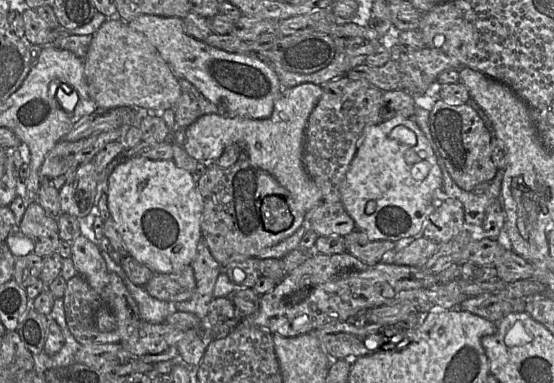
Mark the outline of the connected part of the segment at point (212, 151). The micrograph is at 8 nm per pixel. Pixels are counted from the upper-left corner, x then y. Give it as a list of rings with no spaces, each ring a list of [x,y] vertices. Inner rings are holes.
[[[312,83],[283,88],[267,119],[203,115],[186,128],[184,148],[192,158],[208,165],[214,163],[229,145],[241,145],[242,152],[238,161],[249,160],[256,167],[270,173],[288,190],[297,207],[307,213],[322,202],[322,193],[308,175],[303,162],[308,118],[322,93],[322,86]]]

